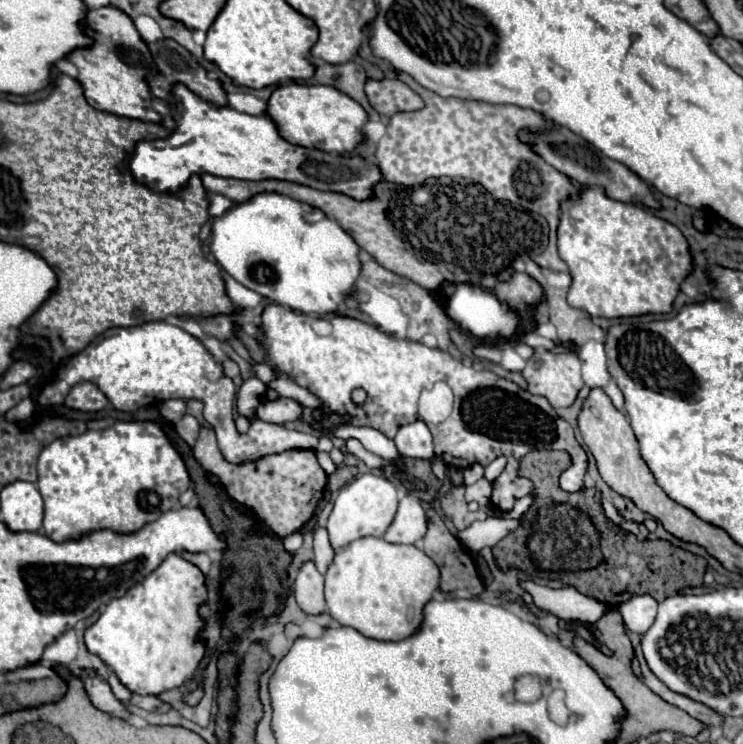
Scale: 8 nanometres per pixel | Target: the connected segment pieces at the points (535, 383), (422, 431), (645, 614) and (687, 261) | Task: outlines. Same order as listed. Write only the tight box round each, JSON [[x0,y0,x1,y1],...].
[[522,351,584,409],[394,421,434,461],[620,595,658,633],[558,187,694,319]]

